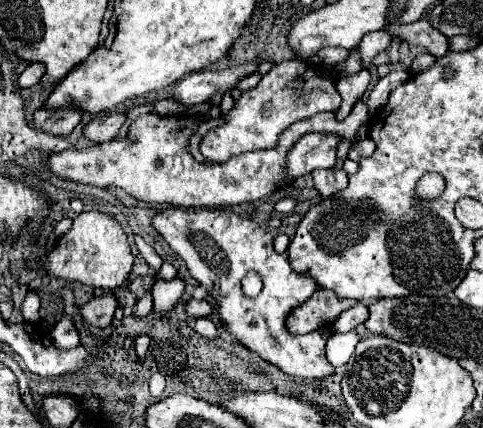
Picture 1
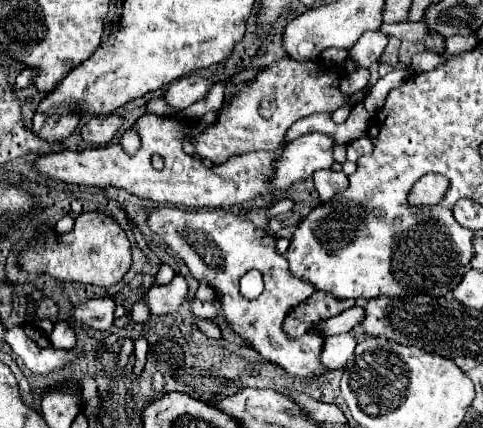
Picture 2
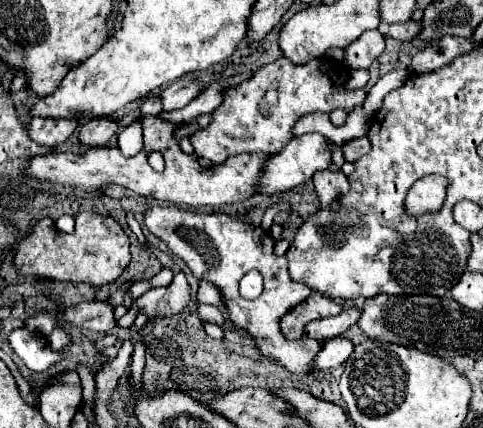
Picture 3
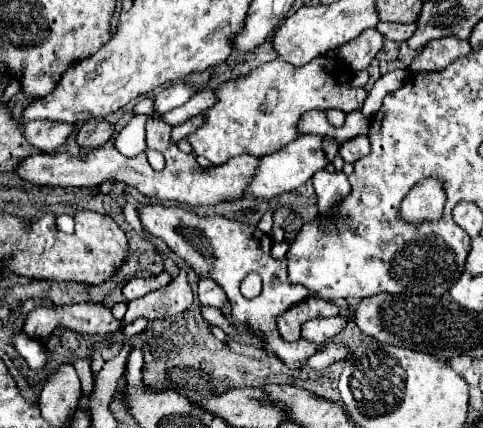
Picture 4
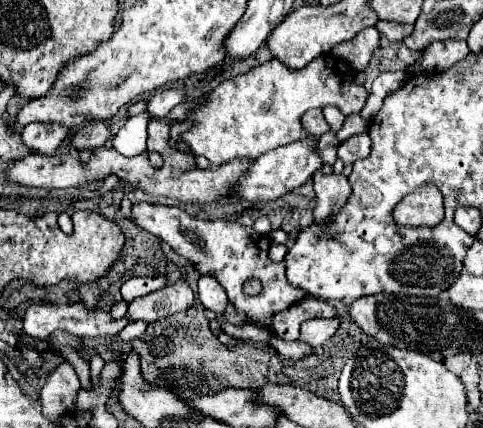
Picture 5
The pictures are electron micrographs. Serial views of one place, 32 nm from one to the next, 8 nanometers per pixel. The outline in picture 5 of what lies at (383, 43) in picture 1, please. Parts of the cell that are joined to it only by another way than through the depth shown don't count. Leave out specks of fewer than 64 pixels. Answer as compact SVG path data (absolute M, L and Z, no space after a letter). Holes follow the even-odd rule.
M364 28L356 38L336 46L332 54L346 60L354 70L360 72L368 66L378 46L380 46L380 32L376 28Z

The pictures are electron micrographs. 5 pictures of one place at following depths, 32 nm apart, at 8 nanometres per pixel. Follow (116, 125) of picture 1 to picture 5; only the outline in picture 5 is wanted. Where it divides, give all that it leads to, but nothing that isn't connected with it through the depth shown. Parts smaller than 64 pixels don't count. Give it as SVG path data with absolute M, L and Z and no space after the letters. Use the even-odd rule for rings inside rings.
M92 122L92 124L86 124L84 128L80 128L74 138L72 138L72 144L78 148L78 150L94 150L94 148L100 148L106 144L106 140L110 138L110 126L108 122Z

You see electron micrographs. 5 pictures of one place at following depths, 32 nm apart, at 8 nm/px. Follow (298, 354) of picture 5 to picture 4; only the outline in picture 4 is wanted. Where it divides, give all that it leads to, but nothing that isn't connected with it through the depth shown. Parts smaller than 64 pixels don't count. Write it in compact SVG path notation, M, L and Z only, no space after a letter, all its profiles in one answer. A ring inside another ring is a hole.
M154 204L154 206L144 206L138 214L140 214L140 222L144 230L162 238L168 244L168 248L174 254L178 254L194 270L198 278L210 278L226 292L226 298L230 302L232 320L260 334L262 348L268 354L274 354L278 360L282 360L292 370L302 370L306 360L318 352L318 346L312 344L310 340L286 342L276 328L276 318L284 314L288 308L292 308L294 304L302 302L304 296L310 296L310 292L304 286L292 284L288 280L286 258L282 260L272 258L270 250L274 242L270 234L260 232L256 226L248 226L244 222L230 220L224 216L196 216L180 206ZM252 270L262 276L264 288L258 298L246 300L240 294L240 282Z

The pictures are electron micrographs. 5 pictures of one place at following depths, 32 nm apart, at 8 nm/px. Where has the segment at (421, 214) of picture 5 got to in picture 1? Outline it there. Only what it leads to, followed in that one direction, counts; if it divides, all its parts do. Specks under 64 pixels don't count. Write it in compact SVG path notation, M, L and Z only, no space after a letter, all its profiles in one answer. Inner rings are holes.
M426 174L420 178L416 192L422 198L438 198L444 192L444 178L440 174Z

